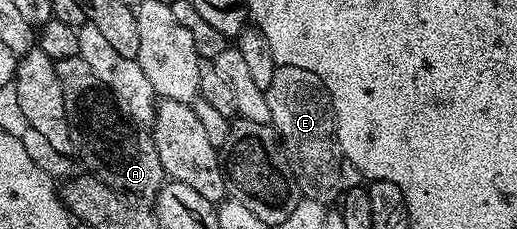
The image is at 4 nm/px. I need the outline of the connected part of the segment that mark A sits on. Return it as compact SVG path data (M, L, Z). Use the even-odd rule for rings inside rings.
M76 54L54 60L54 68L60 89L64 89L64 109L77 158L82 158L99 181L108 185L108 189L112 189L127 203L153 204L167 178L166 170L160 165L160 153L156 153L153 138L141 139L138 136L141 134L122 118L110 92L103 87L100 77L92 73L88 61Z

